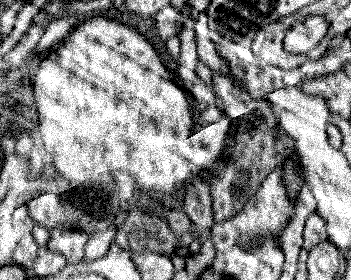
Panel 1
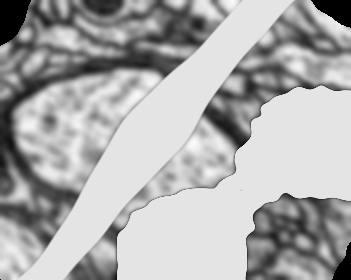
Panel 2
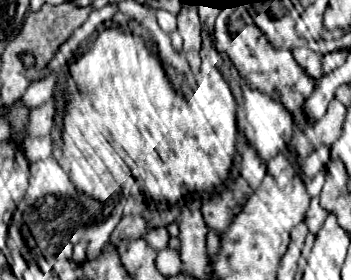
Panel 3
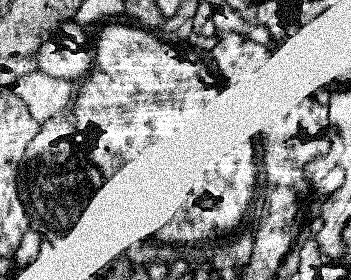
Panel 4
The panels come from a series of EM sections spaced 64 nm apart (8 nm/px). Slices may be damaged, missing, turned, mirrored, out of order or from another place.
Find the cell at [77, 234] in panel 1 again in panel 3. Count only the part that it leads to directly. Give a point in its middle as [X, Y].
[34, 279]

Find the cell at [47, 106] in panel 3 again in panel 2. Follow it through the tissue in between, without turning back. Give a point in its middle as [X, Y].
[106, 253]

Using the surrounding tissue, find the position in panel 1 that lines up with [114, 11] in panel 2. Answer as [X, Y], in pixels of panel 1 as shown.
[229, 39]

